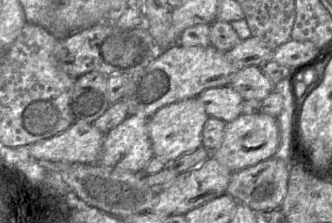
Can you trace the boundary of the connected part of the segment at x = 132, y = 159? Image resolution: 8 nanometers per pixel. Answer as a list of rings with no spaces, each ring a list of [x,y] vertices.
[[[129,115],[119,125],[109,130],[104,136],[104,141],[98,161],[94,164],[111,167],[116,170],[143,172],[144,167],[154,156],[152,142],[148,131],[148,120],[149,118],[144,116]]]

